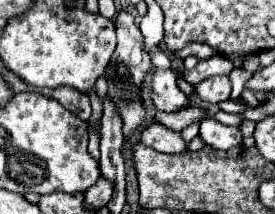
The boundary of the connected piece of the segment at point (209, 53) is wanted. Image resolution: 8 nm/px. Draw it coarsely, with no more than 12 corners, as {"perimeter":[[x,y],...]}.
{"perimeter":[[196,43],[184,47],[176,57],[186,59],[194,55],[196,59],[210,59],[218,51]]}

